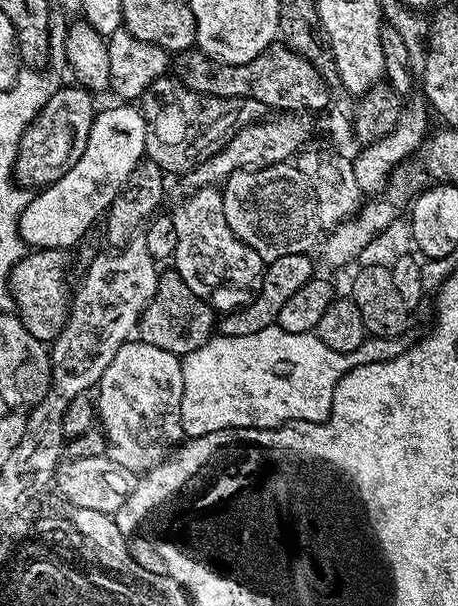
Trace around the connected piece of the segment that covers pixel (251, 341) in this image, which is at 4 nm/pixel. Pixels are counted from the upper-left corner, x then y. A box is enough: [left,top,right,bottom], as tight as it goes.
[181,325,399,439]

